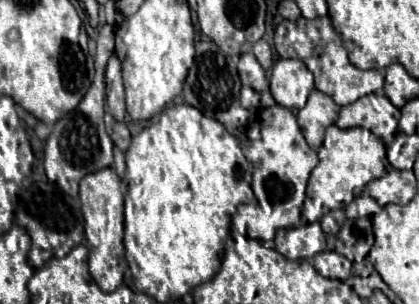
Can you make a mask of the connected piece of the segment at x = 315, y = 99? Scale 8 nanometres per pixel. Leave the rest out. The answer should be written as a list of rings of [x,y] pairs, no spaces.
[[[314,90],[308,96],[306,106],[298,112],[298,126],[304,132],[306,142],[310,144],[310,148],[318,150],[324,138],[324,130],[336,122],[340,106],[324,92]]]

